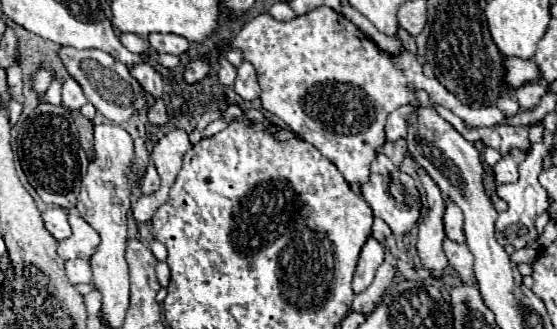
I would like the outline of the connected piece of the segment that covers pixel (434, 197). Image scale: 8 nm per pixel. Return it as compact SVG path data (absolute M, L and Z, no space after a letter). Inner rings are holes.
M418 169L420 181L426 189L428 197L428 211L424 219L418 225L418 257L422 261L422 267L430 271L432 279L442 279L444 269L448 267L446 255L442 251L442 241L444 241L444 225L442 225L442 213L444 213L444 197L436 183L430 179L430 175L424 169Z

